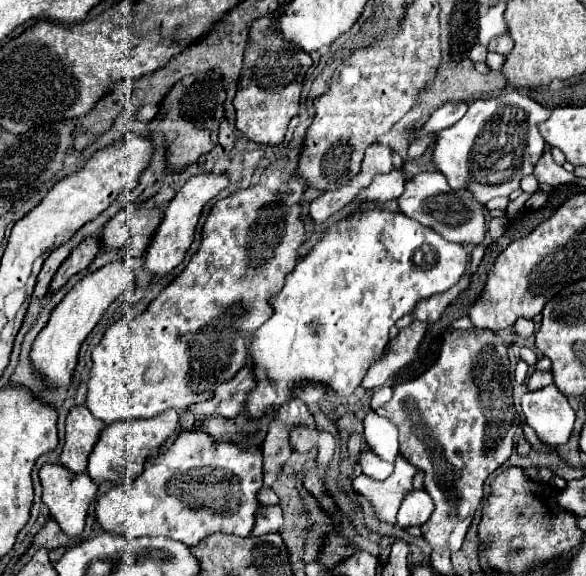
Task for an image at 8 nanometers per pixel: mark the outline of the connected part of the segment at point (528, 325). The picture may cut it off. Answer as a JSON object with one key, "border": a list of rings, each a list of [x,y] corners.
{"border":[[[520,318],[520,320],[516,320],[516,324],[514,324],[514,332],[516,332],[518,336],[522,336],[522,338],[528,338],[528,336],[534,334],[534,322],[532,322],[532,320],[526,320],[526,318]]]}

